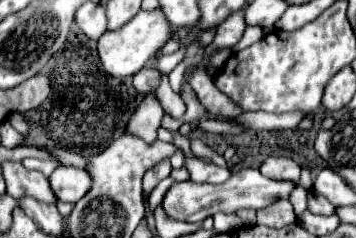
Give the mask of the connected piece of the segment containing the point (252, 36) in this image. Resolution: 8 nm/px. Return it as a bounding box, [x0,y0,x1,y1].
[233,27,263,51]

